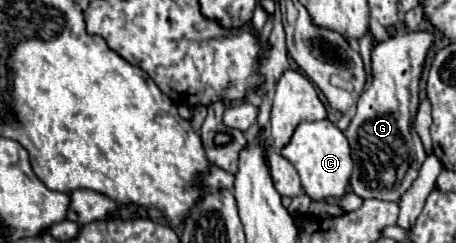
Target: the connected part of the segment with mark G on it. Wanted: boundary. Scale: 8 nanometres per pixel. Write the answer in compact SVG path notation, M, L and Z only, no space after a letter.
M401 20L387 40L377 40L371 50L373 80L357 100L355 116L345 130L351 146L355 172L351 188L361 198L399 200L407 186L415 180L421 162L425 160L423 142L415 130L415 116L419 108L419 82L427 52L435 36L429 30L407 30Z

